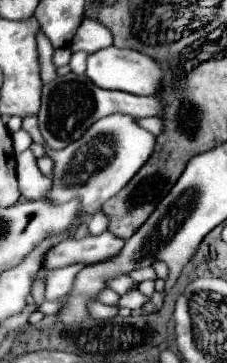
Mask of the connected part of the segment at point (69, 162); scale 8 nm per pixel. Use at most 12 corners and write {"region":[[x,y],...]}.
{"region":[[123,113],[95,121],[51,151],[37,115],[23,129],[55,163],[47,197],[81,197],[83,211],[107,199],[147,163],[155,137]]}

